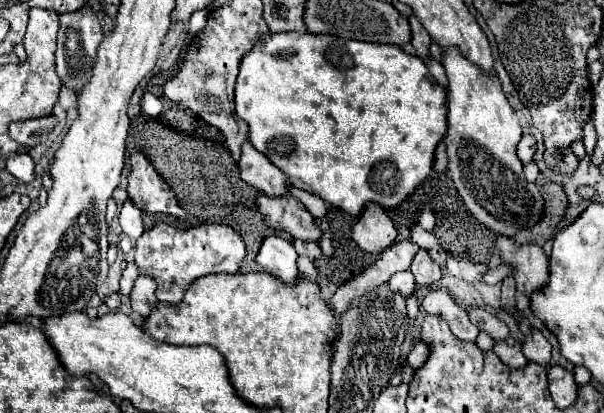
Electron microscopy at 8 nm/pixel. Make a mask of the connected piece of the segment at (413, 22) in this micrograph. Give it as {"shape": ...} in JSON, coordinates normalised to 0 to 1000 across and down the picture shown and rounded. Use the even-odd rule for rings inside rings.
{"shape":[[[679,39],[679,63],[682,63],[682,107],[692,126],[695,140],[709,136],[709,111],[712,111],[712,82],[705,77],[705,68],[692,53],[689,39]]]}

